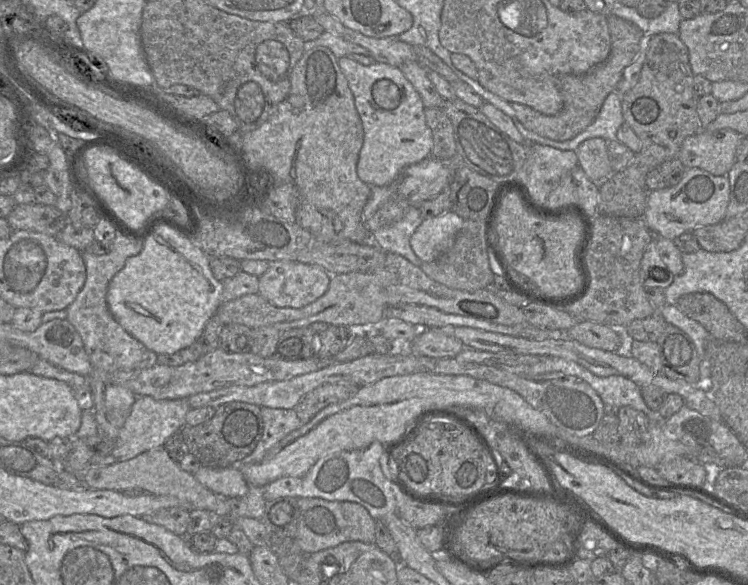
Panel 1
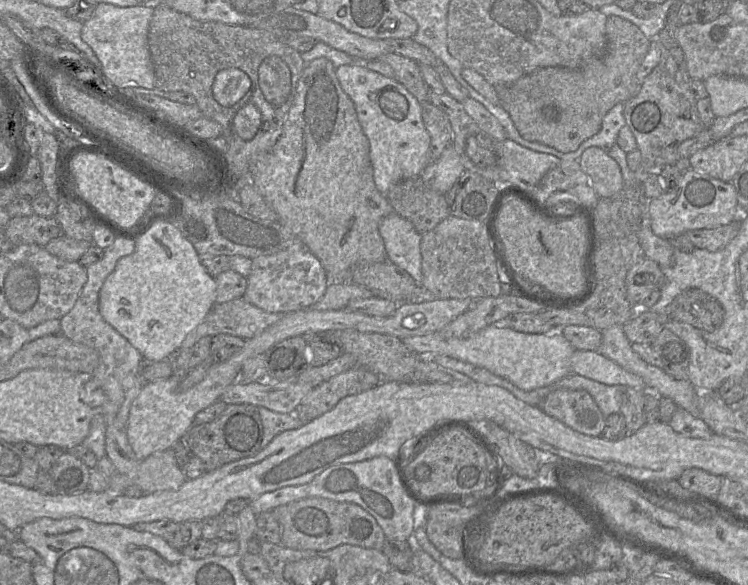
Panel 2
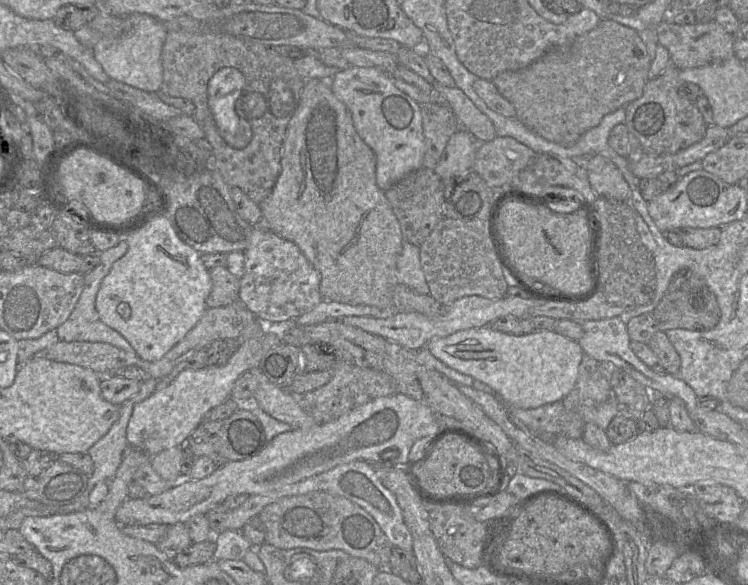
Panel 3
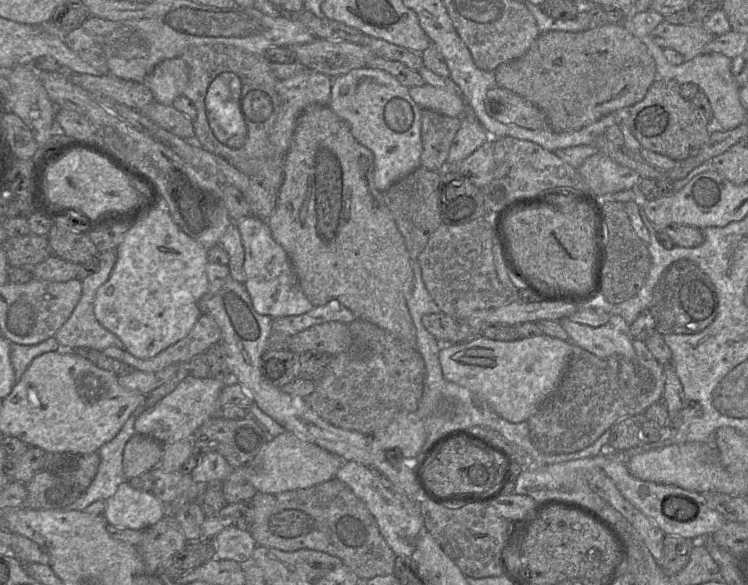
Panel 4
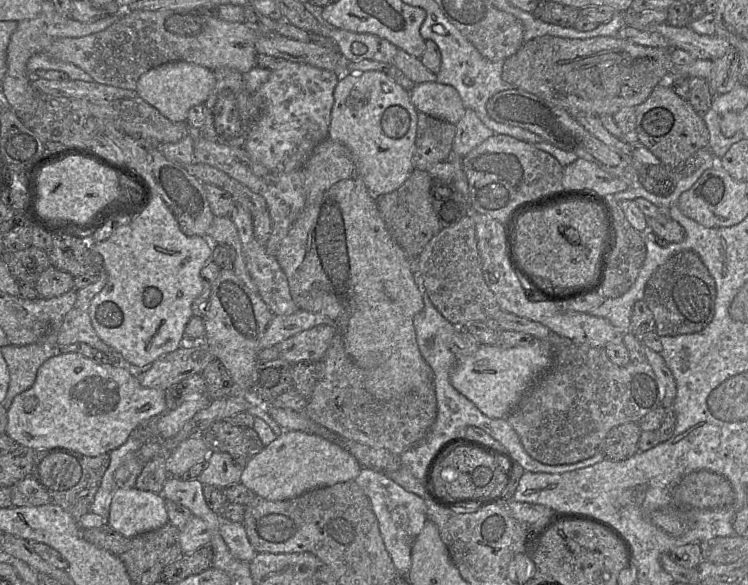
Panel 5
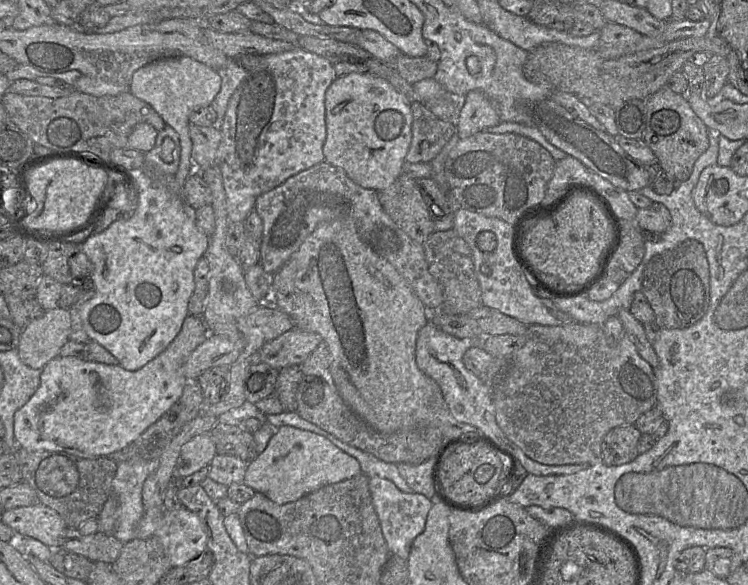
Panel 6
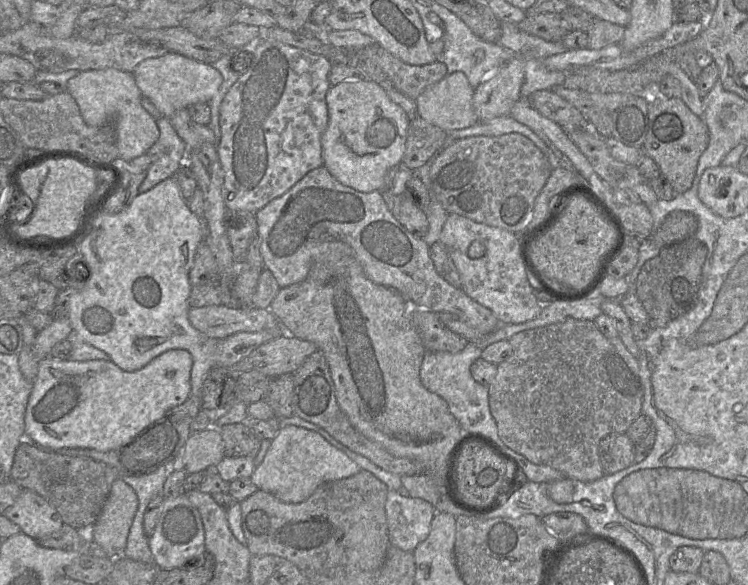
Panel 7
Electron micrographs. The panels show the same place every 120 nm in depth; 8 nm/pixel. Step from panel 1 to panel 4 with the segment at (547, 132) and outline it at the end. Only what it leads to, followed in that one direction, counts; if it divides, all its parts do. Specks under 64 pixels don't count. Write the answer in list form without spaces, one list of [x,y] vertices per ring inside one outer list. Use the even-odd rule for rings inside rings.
[[[605,23],[578,32],[552,30],[541,33],[524,55],[501,63],[494,72],[497,86],[508,89],[536,105],[545,113],[548,119],[548,127],[557,133],[577,131],[598,121],[607,114],[613,113],[624,107],[631,107],[645,97],[649,87],[658,78],[655,61],[649,53],[647,46],[623,23]]]

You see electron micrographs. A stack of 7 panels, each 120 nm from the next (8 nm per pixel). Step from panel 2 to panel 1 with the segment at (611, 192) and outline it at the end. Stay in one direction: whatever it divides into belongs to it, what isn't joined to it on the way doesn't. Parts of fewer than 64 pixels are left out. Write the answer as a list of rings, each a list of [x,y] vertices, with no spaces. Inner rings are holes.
[[[596,137],[583,141],[576,149],[576,154],[578,166],[598,186],[613,175],[605,139]]]

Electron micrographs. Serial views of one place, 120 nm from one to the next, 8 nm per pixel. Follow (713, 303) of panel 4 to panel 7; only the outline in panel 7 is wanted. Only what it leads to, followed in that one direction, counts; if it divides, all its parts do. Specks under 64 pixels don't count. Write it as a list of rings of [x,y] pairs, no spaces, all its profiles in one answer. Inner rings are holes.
[[[695,237],[665,246],[640,269],[633,292],[649,316],[649,326],[664,327],[670,321],[688,312],[695,304],[702,281],[702,266],[707,247]]]

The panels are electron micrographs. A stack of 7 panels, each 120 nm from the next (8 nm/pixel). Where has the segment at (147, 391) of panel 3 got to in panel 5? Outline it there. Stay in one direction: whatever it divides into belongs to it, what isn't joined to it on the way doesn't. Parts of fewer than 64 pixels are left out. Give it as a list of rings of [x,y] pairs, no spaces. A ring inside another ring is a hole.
[[[134,429],[124,444],[108,453],[110,463],[90,507],[90,512],[101,516],[105,523],[115,492],[135,487],[145,465],[137,458],[137,451],[144,441],[137,437],[137,429]]]

